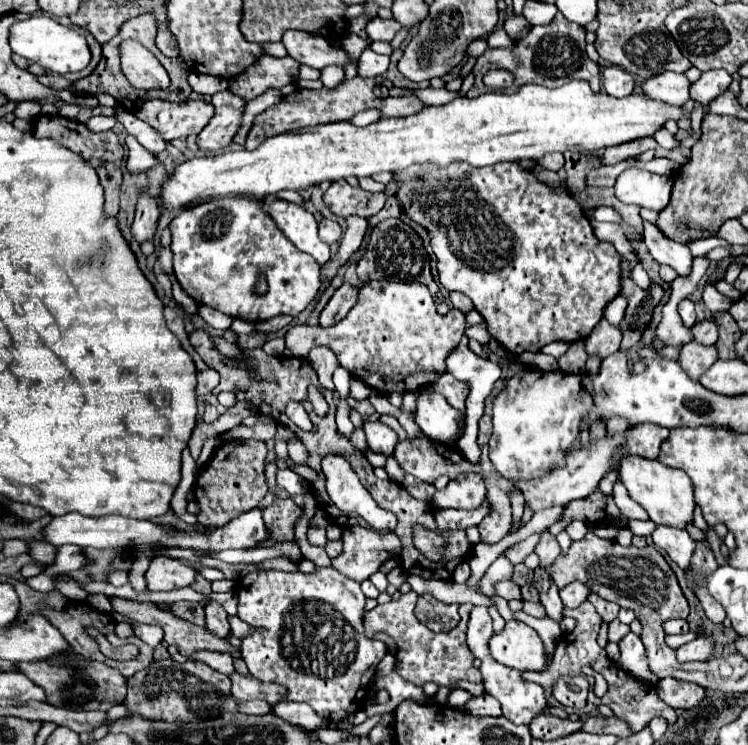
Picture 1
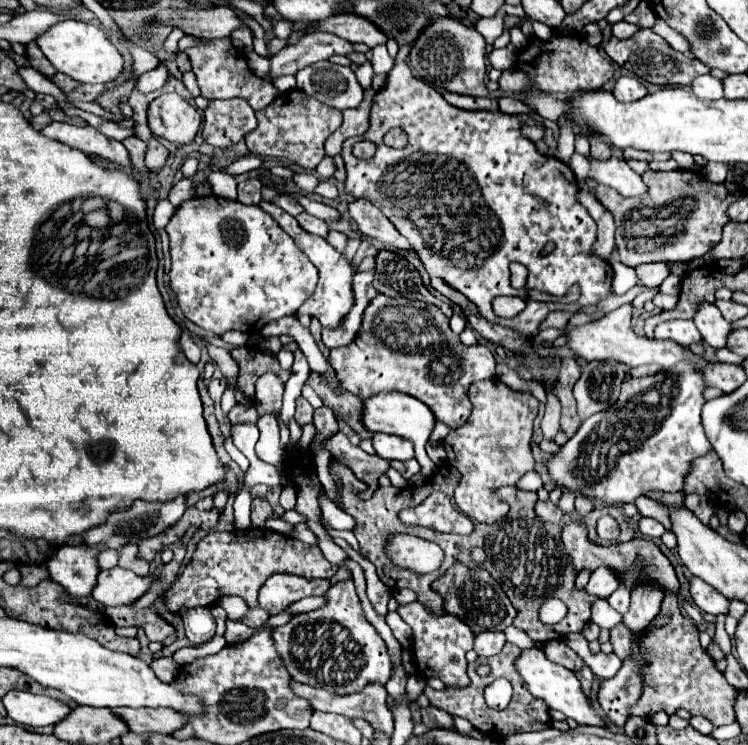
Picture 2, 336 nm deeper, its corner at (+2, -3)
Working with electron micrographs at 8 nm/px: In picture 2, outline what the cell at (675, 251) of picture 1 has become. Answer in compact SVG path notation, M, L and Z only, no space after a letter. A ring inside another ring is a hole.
M702 304L694 316L694 322L702 334L702 340L712 346L714 350L726 348L726 340L732 332L730 322L726 322L720 310L712 304Z

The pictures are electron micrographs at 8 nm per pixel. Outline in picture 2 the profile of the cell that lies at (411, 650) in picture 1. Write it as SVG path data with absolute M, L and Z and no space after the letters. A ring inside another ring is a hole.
M410 602L400 606L402 620L414 630L414 656L418 662L418 674L422 678L440 678L446 684L466 686L470 678L466 676L466 652L474 646L472 630L452 614L436 616L422 602Z

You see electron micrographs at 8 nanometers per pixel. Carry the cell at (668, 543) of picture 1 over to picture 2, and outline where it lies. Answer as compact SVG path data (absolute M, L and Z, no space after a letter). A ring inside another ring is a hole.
M692 578L690 580L690 594L692 594L692 600L696 602L696 606L700 610L704 610L706 614L712 614L712 616L720 616L720 614L728 614L728 600L718 594L712 586L708 586L704 580L700 578Z

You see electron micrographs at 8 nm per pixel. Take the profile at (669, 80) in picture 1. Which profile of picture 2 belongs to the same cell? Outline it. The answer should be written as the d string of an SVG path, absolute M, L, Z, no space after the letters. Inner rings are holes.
M712 74L698 76L698 80L692 82L692 92L698 98L704 98L704 100L720 100L724 96L724 92L722 92L722 80L714 78Z

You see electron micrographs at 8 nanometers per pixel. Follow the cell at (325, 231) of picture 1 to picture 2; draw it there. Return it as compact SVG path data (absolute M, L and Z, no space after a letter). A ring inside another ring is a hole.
M302 212L296 220L298 220L298 224L300 224L306 232L316 234L316 236L320 236L320 238L326 238L326 234L328 234L328 224L322 222L320 218L314 218L314 216Z

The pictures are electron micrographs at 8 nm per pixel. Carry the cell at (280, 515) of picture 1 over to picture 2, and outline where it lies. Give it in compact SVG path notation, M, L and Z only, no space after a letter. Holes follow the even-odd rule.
M246 528L232 532L210 532L198 542L190 564L182 570L180 578L162 594L162 598L170 612L180 612L180 608L190 610L196 606L214 606L214 602L218 602L222 596L240 596L248 604L248 614L242 618L242 622L250 628L262 628L270 616L266 610L258 608L258 590L266 578L276 572L314 580L332 578L336 574L336 566L322 556L318 546L304 544L274 530Z

